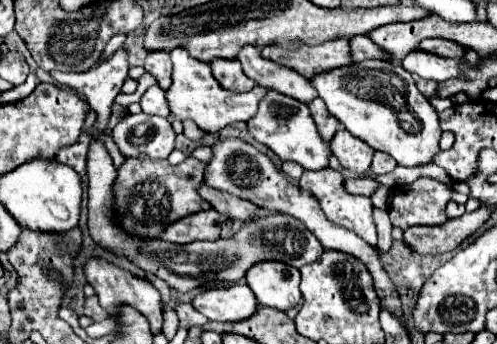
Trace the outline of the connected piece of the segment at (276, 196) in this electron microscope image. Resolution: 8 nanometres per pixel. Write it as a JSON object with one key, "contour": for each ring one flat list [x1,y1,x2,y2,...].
{"contour":[[226,137,226,139,220,139,218,143,214,143,210,149,212,149,212,159,206,163,206,169,204,169,204,183,206,185,210,185,214,189,220,189,220,191,226,191,230,195,248,199,248,201,252,201,254,205,258,205,262,209,282,211,286,215,292,215,294,219,300,219,308,227,308,231,312,231,316,235,316,239,320,239,320,243,326,249,338,249,338,251,344,251,344,253,350,253,350,255,362,259,366,263,368,271,374,277,374,289,376,289,378,297,382,299,382,303,392,313,398,313,402,317,402,305,400,305,400,297,396,293,396,287,388,279,388,275,384,273,376,251,366,241,362,241,356,233,352,233,352,231,348,231,340,225,330,223,324,217,318,201,308,191,302,191,296,185,292,185,288,181,288,177,282,171,278,171,274,167,274,163,264,153,260,153,256,147,252,147,250,143,246,143,242,139]]}

